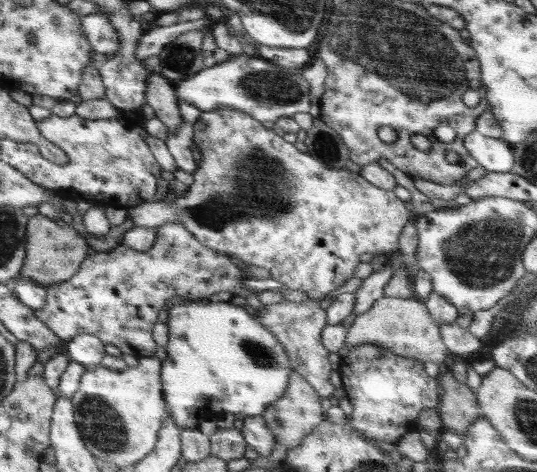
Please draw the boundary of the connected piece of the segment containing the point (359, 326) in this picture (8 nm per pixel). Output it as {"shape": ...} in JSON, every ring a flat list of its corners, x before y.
{"shape":[[386,297,377,299,368,311,357,315,352,326,347,329,345,346,340,348,337,353,344,357,351,347,373,343,380,347,385,347,388,351,395,353,403,358,414,358,425,363,433,361,443,366,444,359,449,354,449,349,443,342,439,325,432,319,428,308,422,301,415,298,402,299,398,297]]}

